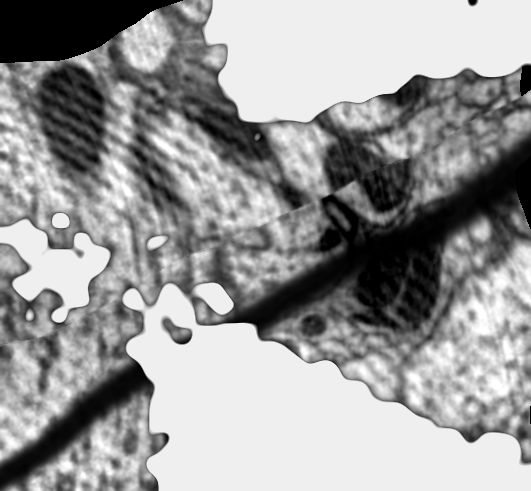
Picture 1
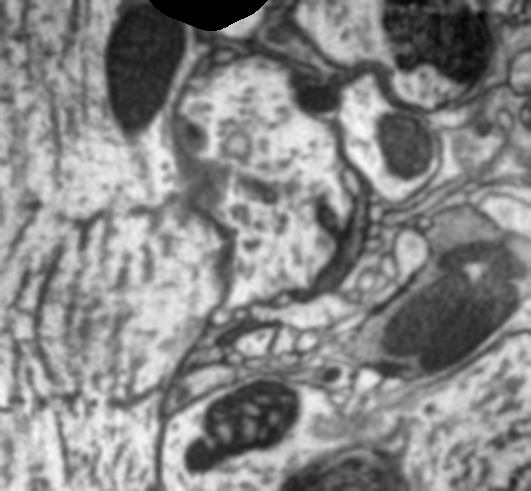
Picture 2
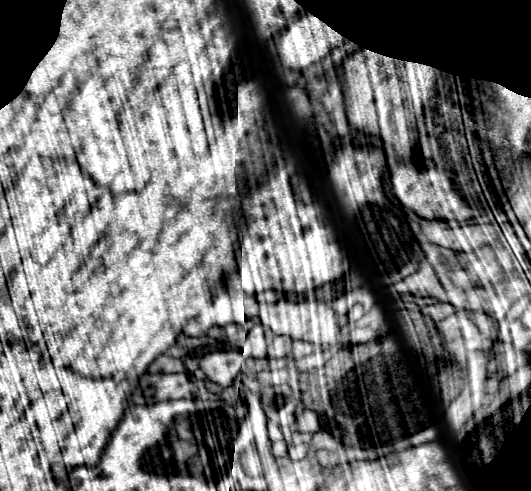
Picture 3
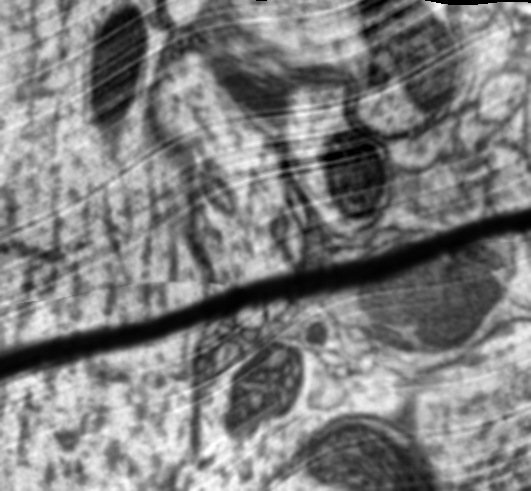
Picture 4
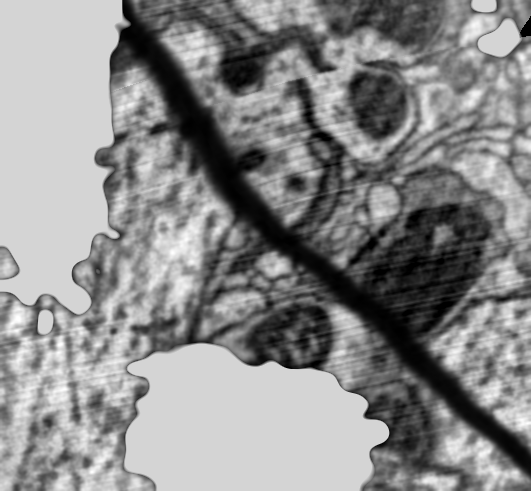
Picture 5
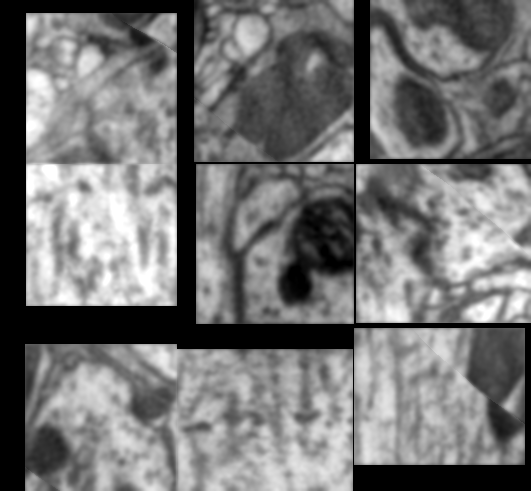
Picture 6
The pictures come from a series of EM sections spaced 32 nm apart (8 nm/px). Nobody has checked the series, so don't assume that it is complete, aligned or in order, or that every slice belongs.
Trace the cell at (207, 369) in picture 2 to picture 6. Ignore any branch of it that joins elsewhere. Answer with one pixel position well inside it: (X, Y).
(264, 202)

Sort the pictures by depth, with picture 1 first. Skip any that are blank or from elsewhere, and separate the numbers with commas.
1, 4, 3, 2, 5, 6

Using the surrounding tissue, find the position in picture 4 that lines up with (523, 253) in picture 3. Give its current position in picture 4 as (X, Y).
(471, 148)

